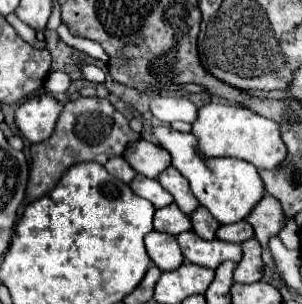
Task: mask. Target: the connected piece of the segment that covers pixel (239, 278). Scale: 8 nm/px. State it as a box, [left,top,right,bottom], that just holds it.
[234,239,264,283]

